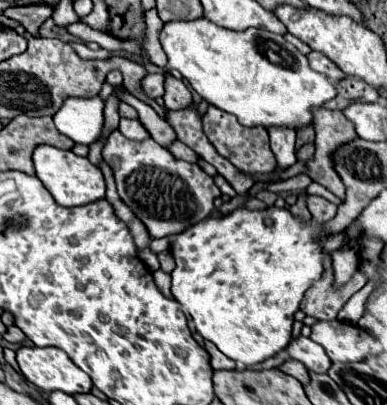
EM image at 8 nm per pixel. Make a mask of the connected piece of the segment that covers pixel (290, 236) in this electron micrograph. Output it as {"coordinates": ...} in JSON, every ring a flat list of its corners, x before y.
{"coordinates":[[238,207,226,215,214,209,202,223,194,223,194,227,170,237,170,253,176,263,172,271,172,295,182,305,182,311,190,313,196,331,204,339,212,341,224,355,234,359,238,369,252,367,274,357,292,341,294,313,300,309,304,293,324,273,324,247,320,241,328,235,324,223,312,217,296,217,286,207]]}

